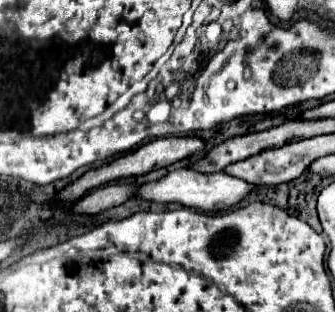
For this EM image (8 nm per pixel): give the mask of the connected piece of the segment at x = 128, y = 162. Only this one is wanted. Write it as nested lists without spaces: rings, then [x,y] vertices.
[[[178,136],[178,138],[158,138],[158,140],[152,140],[148,144],[142,144],[136,152],[130,152],[98,170],[90,170],[86,172],[80,180],[76,180],[74,184],[70,184],[66,190],[60,192],[60,200],[66,200],[66,202],[72,202],[76,198],[80,198],[88,188],[96,188],[100,184],[108,184],[112,180],[118,180],[118,178],[126,178],[126,176],[138,176],[138,174],[146,174],[150,170],[156,170],[156,168],[162,168],[162,166],[170,166],[178,160],[184,160],[200,150],[206,148],[206,140],[198,138],[198,136]]]

